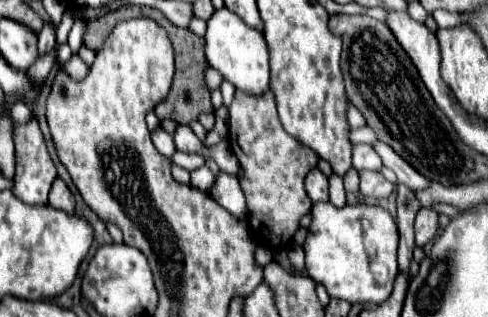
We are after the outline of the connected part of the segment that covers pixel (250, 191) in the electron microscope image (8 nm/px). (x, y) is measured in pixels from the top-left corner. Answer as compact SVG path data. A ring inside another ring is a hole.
M243 91L235 93L235 99L229 107L229 143L243 167L241 189L247 197L249 207L249 225L255 237L269 241L261 233L261 225L275 229L283 241L291 241L295 231L299 229L299 221L305 213L311 211L311 199L303 187L303 179L309 169L317 165L317 153L305 145L301 145L295 137L291 137L277 115L275 97L271 91L261 95L249 95Z

